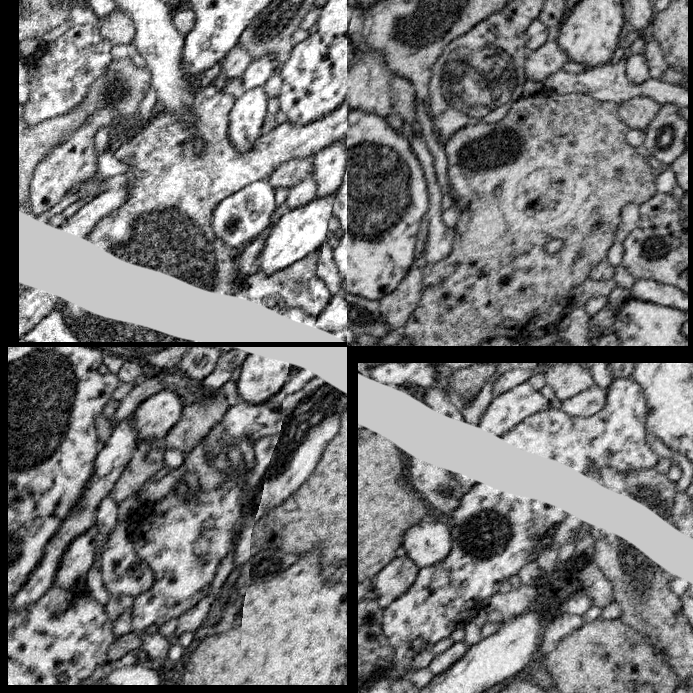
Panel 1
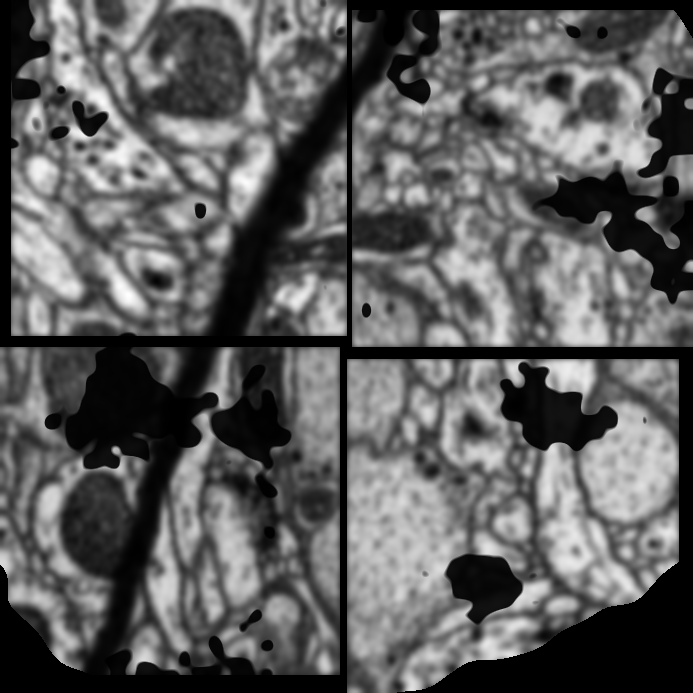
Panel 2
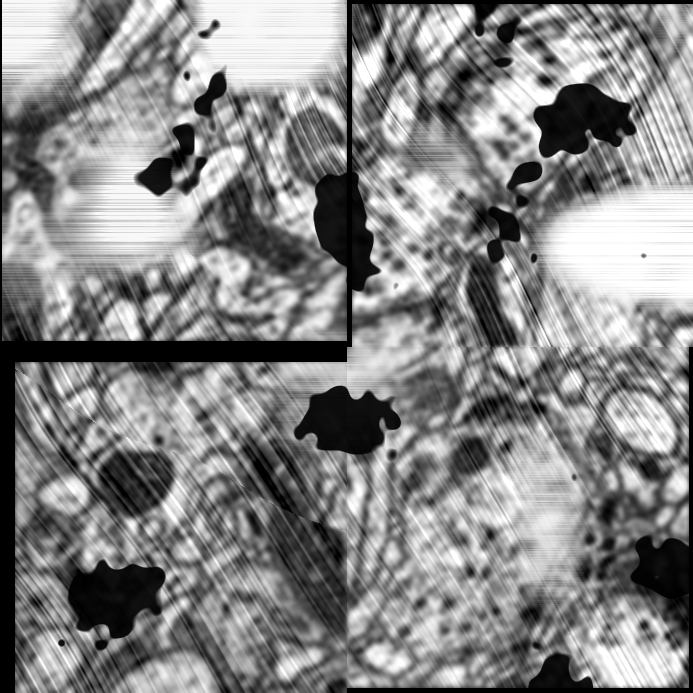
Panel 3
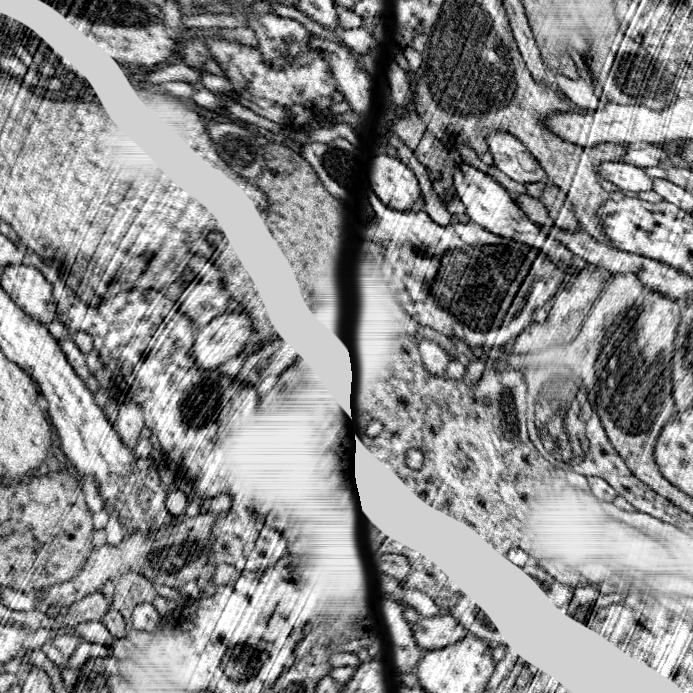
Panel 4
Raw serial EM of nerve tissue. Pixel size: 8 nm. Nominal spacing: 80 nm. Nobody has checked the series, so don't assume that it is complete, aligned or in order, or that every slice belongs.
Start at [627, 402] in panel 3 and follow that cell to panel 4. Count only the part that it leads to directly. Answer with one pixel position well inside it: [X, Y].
[458, 674]

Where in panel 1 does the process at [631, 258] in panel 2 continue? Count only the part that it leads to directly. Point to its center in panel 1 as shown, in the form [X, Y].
[684, 518]

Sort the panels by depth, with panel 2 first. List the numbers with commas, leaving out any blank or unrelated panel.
2, 4, 1, 3

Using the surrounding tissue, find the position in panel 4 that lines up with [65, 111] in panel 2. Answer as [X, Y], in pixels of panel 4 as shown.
[687, 231]

